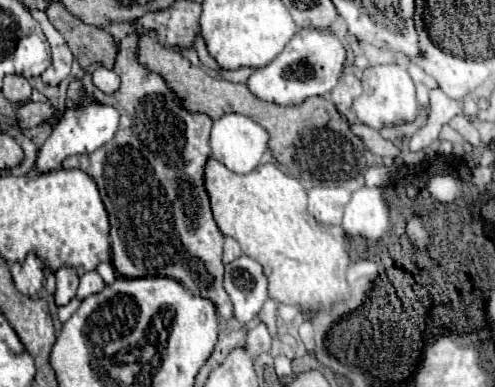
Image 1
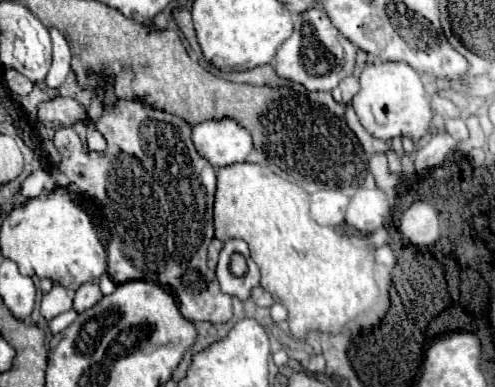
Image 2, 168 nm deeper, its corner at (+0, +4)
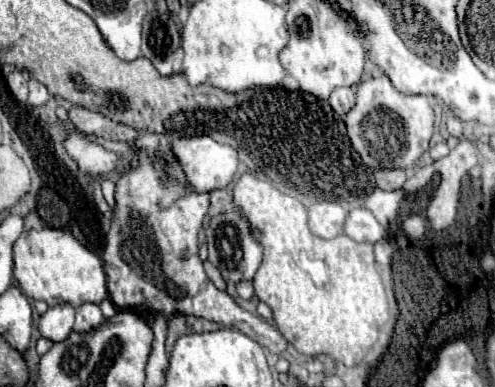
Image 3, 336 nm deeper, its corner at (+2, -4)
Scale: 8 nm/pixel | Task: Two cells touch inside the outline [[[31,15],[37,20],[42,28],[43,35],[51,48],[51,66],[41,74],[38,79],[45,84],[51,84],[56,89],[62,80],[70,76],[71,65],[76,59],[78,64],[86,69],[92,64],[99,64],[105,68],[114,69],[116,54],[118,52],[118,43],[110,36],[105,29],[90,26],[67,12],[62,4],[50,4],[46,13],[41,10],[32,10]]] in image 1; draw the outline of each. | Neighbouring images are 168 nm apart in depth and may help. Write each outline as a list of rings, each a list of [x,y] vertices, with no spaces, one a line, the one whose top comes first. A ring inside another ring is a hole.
[[[58,3],[49,5],[46,16],[51,25],[63,36],[74,59],[83,69],[95,63],[114,69],[118,43],[105,29],[85,24]]]
[[[32,10],[31,15],[42,28],[43,35],[49,42],[52,57],[51,66],[41,74],[38,80],[45,82],[45,84],[51,84],[53,89],[56,89],[62,80],[71,77],[71,65],[74,61],[73,53],[63,36],[51,25],[46,13],[41,10]]]

